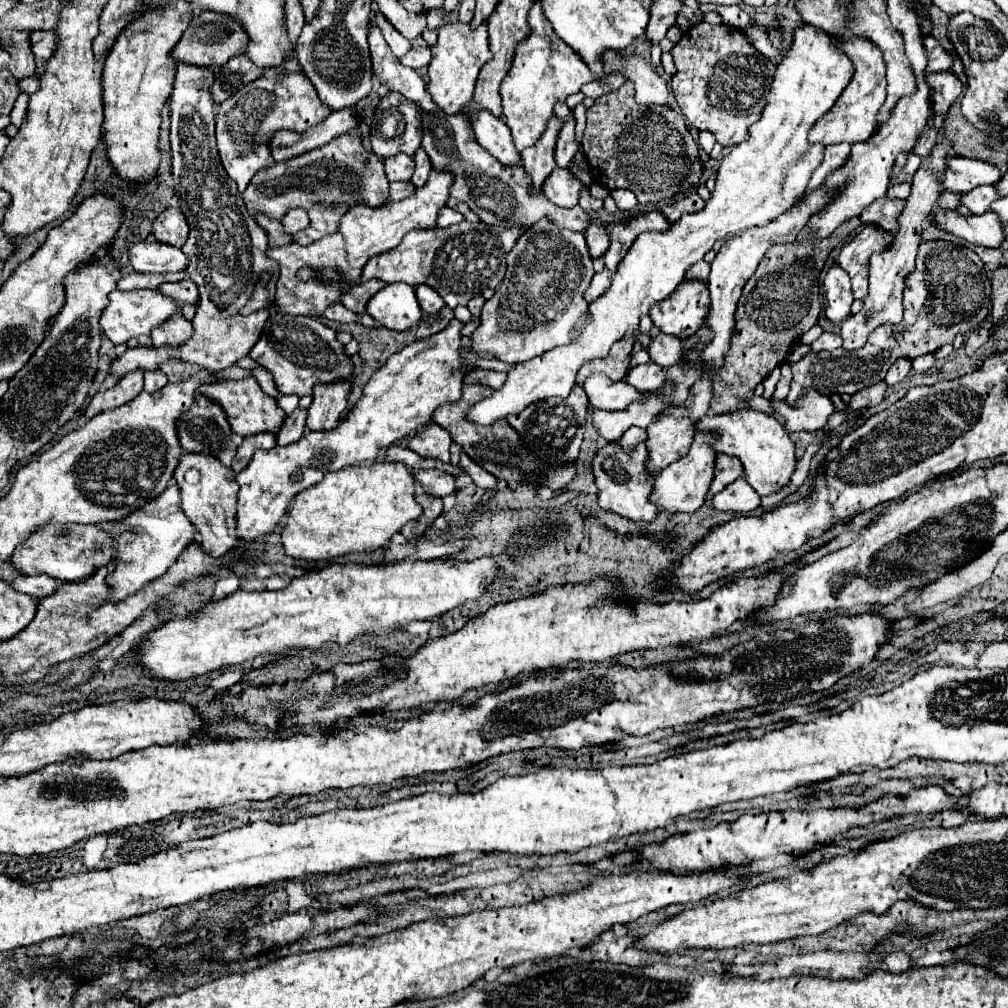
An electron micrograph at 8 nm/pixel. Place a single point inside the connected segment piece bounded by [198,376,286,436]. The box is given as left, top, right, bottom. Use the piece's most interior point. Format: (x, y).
(249, 411)

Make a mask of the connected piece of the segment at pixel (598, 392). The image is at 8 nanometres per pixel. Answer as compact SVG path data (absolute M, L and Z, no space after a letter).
M604 374L588 376L582 388L588 394L588 404L598 410L624 410L630 402L642 396L634 390L634 386L628 386L626 382L612 382Z

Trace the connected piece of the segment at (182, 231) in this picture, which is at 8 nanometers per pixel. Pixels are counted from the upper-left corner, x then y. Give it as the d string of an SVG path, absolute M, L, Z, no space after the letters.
M166 208L152 224L152 234L158 242L180 248L188 238L188 224L180 208Z

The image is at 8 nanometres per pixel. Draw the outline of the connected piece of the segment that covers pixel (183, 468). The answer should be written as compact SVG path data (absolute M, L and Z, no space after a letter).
M182 454L178 466L174 470L174 480L180 486L182 494L182 510L188 520L198 528L200 546L212 558L226 556L228 552L240 546L240 538L236 534L236 496L238 484L232 468L224 466L218 458L206 454Z

